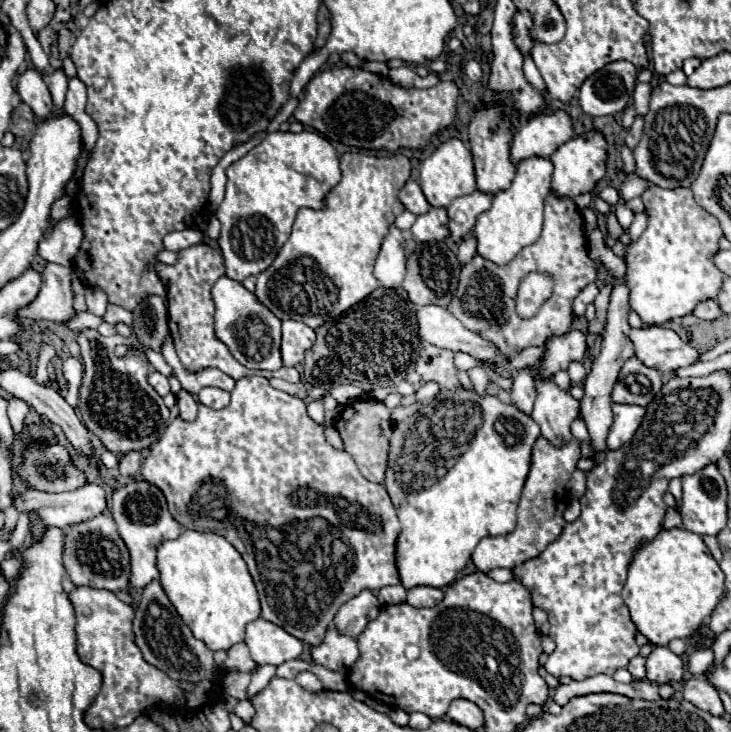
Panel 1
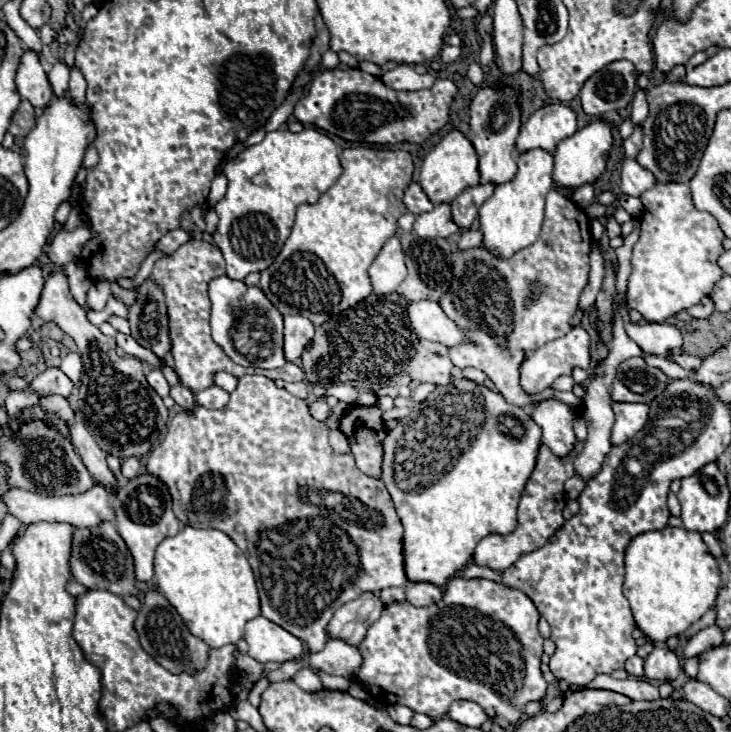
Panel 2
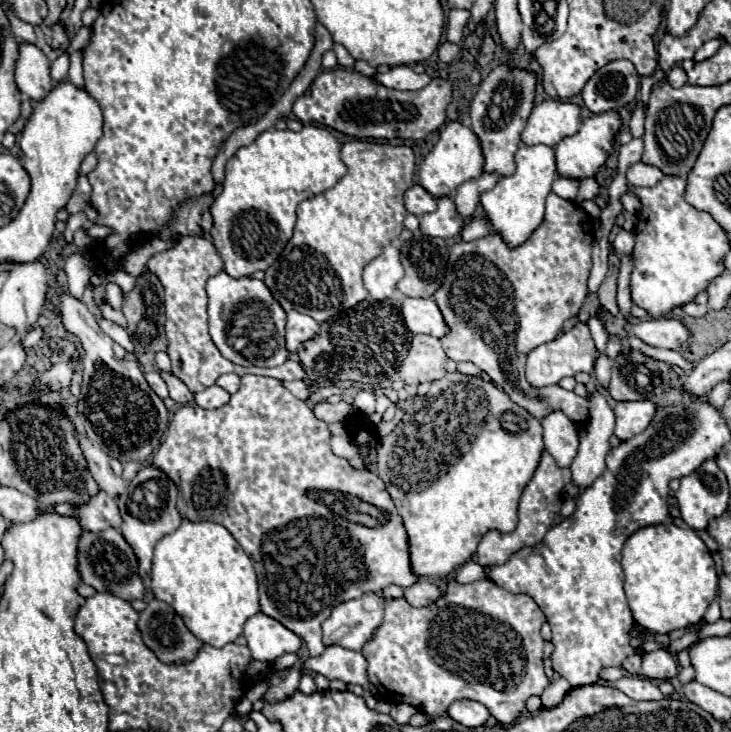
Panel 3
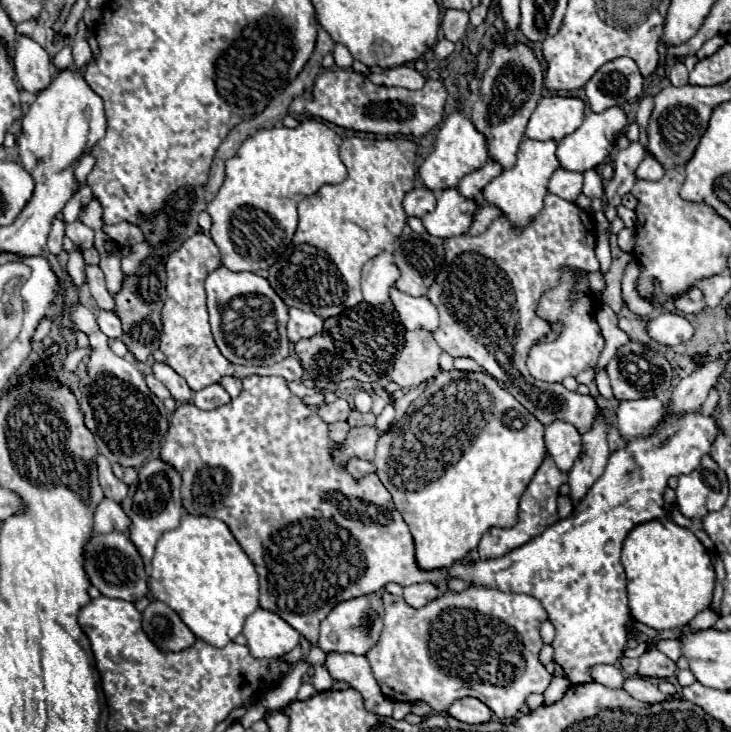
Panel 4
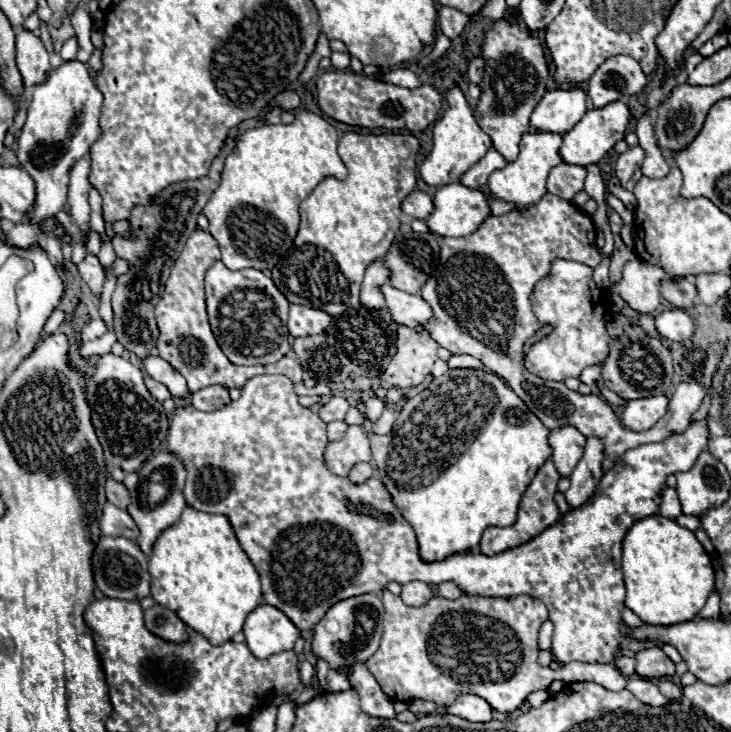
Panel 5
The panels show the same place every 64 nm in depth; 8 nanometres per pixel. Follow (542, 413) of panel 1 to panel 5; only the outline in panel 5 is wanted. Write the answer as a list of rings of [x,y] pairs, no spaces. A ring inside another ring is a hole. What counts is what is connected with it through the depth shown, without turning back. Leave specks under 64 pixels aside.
[[[560,426],[550,430],[548,444],[552,448],[552,460],[556,464],[556,470],[564,478],[568,478],[584,452],[586,438],[574,426]]]

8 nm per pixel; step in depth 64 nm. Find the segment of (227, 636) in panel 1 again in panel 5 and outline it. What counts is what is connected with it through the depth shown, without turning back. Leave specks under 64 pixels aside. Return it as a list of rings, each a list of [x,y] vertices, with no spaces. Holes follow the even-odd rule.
[[[186,508],[178,524],[166,528],[158,536],[154,550],[150,554],[148,570],[152,576],[150,580],[152,598],[158,604],[174,610],[186,626],[208,638],[212,644],[224,644],[232,640],[232,636],[242,630],[246,616],[262,602],[258,572],[254,564],[248,560],[246,552],[240,548],[226,516],[206,514],[206,512],[196,512],[194,508]]]

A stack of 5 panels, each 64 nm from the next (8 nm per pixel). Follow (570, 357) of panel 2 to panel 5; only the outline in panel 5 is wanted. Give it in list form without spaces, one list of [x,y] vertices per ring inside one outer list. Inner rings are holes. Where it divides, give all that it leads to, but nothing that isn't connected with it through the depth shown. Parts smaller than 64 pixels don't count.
[[[556,260],[552,264],[550,276],[540,280],[540,284],[536,284],[536,292],[532,294],[532,310],[534,310],[534,314],[538,316],[538,320],[542,324],[554,324],[554,330],[544,340],[532,344],[532,350],[526,354],[526,370],[536,374],[542,380],[562,382],[568,376],[578,378],[580,372],[586,366],[594,366],[594,364],[602,362],[608,356],[608,346],[610,346],[610,338],[606,334],[604,320],[602,320],[602,316],[606,314],[604,298],[606,298],[606,292],[598,290],[594,286],[594,282],[592,282],[592,268],[588,268],[584,264],[570,262],[570,260]]]

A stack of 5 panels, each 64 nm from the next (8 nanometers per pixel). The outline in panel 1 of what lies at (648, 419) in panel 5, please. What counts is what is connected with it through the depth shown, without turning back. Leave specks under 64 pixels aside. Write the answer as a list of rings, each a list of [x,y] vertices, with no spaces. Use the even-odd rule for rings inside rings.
[[[614,404],[612,412],[614,412],[614,422],[610,426],[606,446],[608,446],[608,450],[618,450],[634,436],[634,432],[640,426],[646,410],[642,406]]]

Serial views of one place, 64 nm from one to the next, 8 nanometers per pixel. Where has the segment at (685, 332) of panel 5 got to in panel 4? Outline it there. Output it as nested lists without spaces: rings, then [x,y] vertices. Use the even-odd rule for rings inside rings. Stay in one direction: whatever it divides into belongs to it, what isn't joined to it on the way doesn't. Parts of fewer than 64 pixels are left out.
[[[660,314],[646,322],[646,332],[658,344],[678,346],[680,340],[680,318],[678,314]]]

